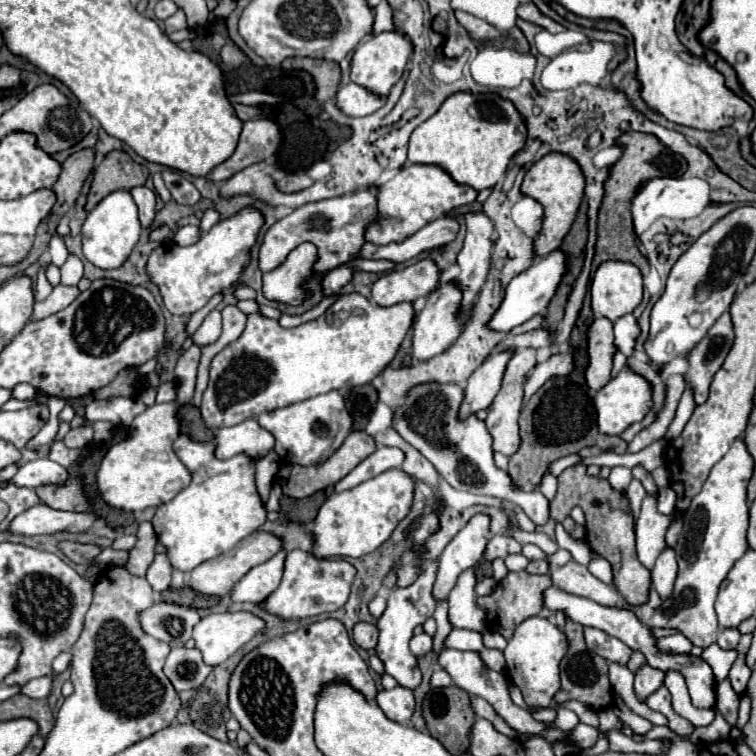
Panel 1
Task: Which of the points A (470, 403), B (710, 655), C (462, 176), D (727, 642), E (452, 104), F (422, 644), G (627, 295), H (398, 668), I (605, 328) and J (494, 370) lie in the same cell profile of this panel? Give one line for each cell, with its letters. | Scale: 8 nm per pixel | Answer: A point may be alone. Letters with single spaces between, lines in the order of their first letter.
A J
B
C E
D
F
G
H
I

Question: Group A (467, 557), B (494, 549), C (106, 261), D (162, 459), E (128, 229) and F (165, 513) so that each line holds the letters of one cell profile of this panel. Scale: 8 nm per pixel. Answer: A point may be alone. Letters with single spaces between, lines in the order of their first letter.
A
B
C E
D
F

